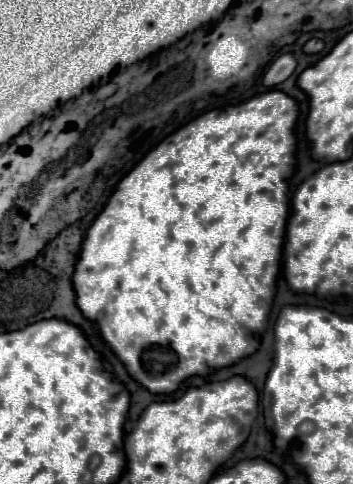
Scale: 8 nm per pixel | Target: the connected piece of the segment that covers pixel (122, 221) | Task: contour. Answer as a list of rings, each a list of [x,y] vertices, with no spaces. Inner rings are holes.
[[[280,90],[264,92],[244,104],[228,106],[222,110],[210,110],[178,132],[170,134],[154,152],[150,152],[136,168],[132,168],[116,186],[114,194],[110,196],[104,210],[94,218],[92,226],[86,232],[86,238],[82,242],[80,258],[74,266],[74,292],[76,292],[76,304],[84,318],[98,324],[102,340],[110,346],[110,350],[120,358],[120,362],[126,366],[128,374],[144,386],[152,394],[172,394],[178,390],[178,384],[182,384],[190,376],[208,376],[214,370],[226,368],[236,364],[236,360],[242,360],[240,346],[244,346],[244,358],[254,354],[260,342],[260,334],[266,326],[266,316],[274,298],[274,284],[280,270],[280,258],[282,258],[282,240],[284,240],[284,228],[290,212],[288,204],[288,186],[286,178],[292,176],[292,154],[294,154],[294,134],[292,128],[298,118],[298,106],[292,98],[288,98]]]

